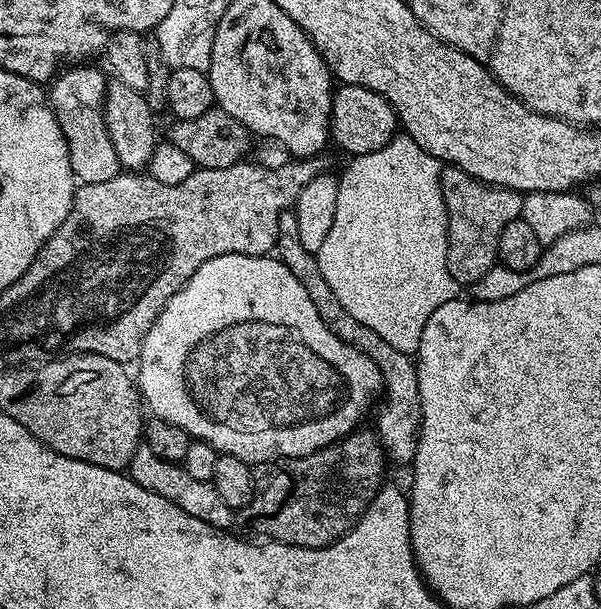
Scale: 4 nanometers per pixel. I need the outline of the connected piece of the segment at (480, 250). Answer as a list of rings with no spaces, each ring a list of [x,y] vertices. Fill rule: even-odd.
[[[445,167],[441,170],[441,190],[449,220],[447,271],[451,271],[451,275],[457,281],[458,286],[472,287],[476,281],[483,279],[483,275],[487,275],[487,271],[491,271],[493,265],[498,264],[499,235],[503,235],[503,227],[507,227],[507,223],[520,218],[523,196],[516,189],[499,189],[495,185],[485,185],[482,181],[477,181],[471,175],[464,173],[462,169],[452,167]]]

